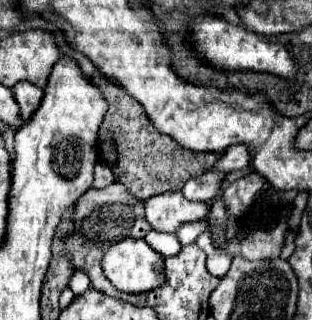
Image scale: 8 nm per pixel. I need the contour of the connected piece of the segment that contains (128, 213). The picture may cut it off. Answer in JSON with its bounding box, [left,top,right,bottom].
[66,183,150,299]

